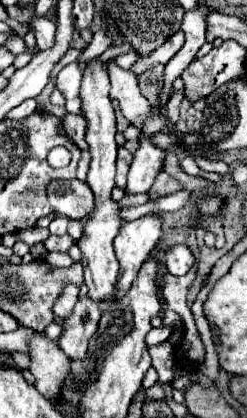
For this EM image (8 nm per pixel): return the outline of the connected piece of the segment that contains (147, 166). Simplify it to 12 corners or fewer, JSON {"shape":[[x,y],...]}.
{"shape":[[143,133],[133,155],[127,195],[147,193],[161,171],[163,149]]}

